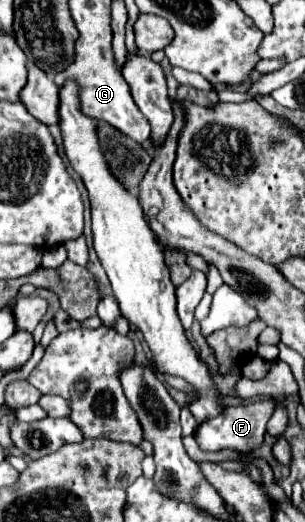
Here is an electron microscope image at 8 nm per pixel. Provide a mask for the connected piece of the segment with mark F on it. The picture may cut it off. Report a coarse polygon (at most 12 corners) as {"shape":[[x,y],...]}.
{"shape":[[274,401],[230,407],[194,433],[200,449],[252,451]]}

